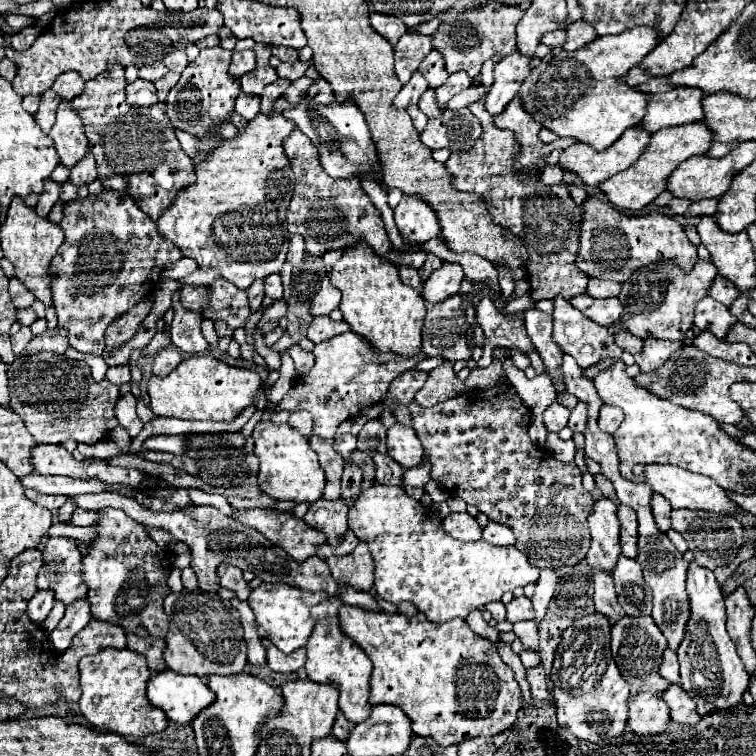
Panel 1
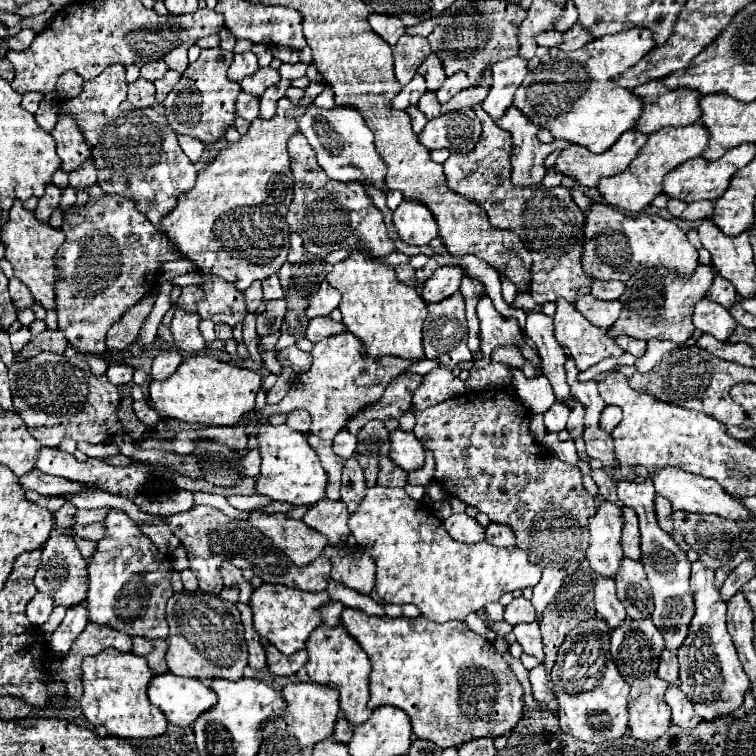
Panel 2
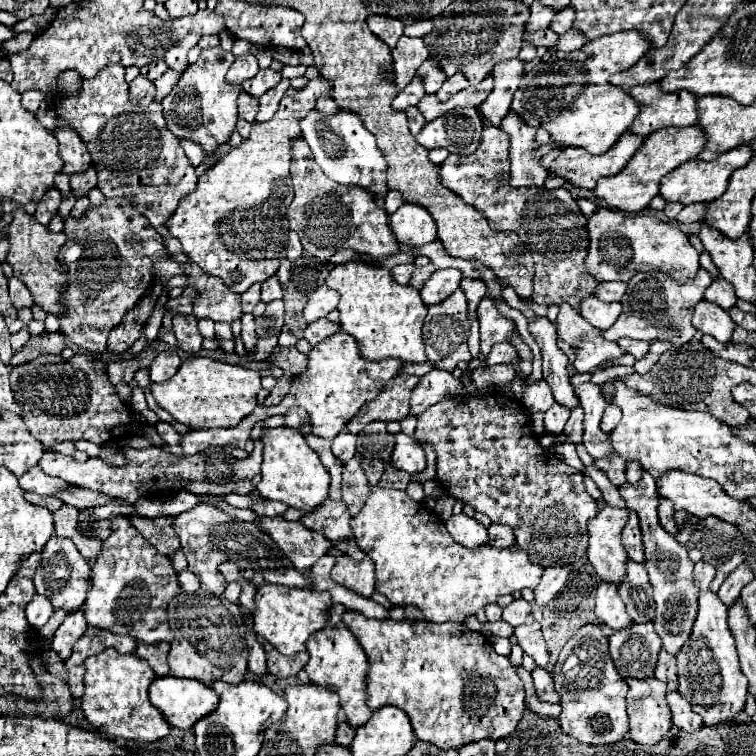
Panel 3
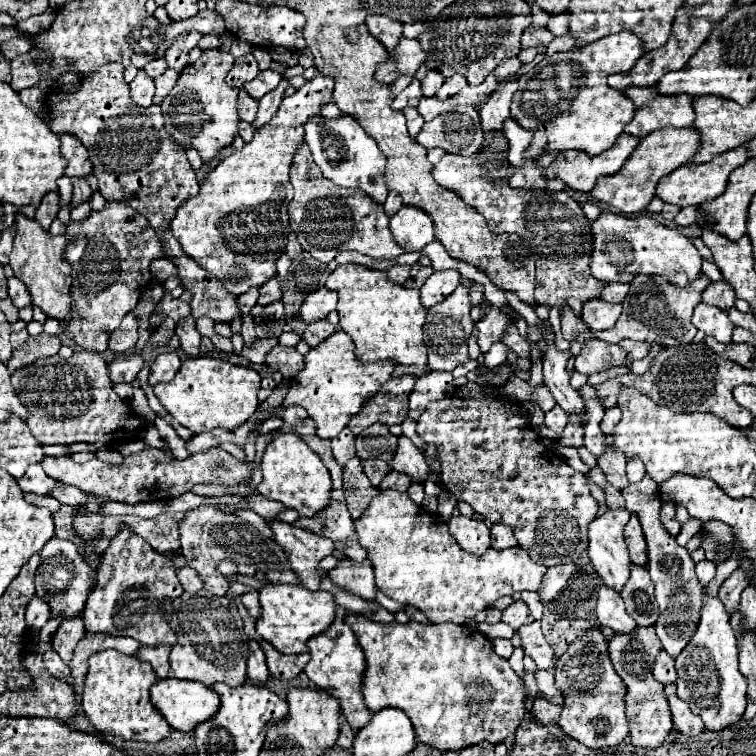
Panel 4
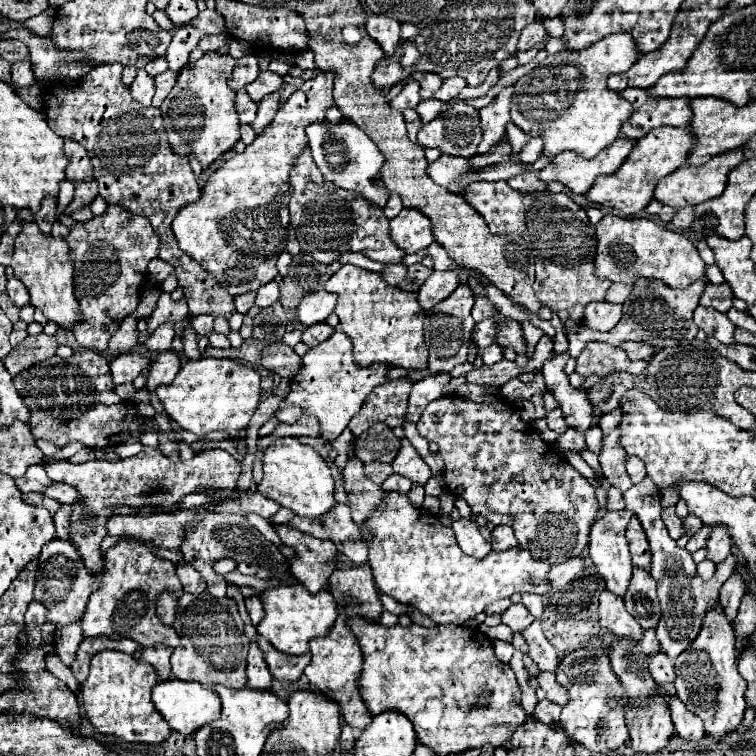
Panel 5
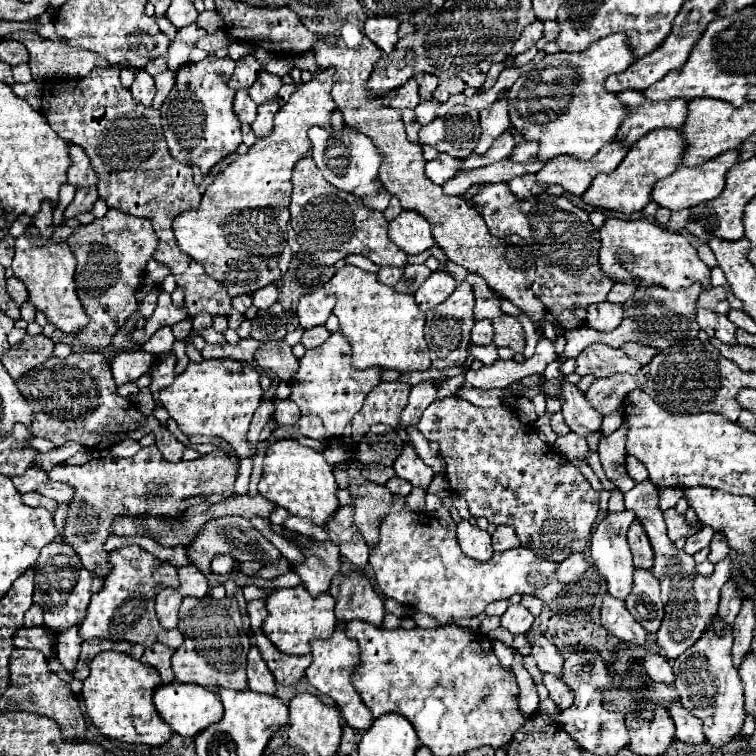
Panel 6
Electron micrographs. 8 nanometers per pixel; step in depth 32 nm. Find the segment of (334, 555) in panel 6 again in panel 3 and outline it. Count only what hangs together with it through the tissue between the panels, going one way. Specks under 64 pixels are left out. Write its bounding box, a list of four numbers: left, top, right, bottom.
[258,516,332,576]

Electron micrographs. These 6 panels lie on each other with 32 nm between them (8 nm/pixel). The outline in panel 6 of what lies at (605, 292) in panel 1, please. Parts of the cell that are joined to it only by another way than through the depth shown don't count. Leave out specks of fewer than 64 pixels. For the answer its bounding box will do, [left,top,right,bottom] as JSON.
[608,284,636,304]

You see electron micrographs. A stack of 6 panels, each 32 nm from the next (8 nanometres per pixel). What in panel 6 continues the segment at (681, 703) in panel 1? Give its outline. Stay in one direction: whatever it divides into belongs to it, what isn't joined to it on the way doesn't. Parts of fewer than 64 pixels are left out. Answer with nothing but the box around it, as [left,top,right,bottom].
[670,702,706,744]

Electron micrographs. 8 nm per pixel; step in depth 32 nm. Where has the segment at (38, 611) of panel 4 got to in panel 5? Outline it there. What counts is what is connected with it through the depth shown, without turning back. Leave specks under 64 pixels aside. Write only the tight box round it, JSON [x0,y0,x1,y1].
[26,600,46,626]

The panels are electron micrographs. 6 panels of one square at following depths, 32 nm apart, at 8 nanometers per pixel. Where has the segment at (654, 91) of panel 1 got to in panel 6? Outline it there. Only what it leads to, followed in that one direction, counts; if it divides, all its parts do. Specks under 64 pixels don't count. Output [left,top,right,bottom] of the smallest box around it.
[616,90,688,148]

